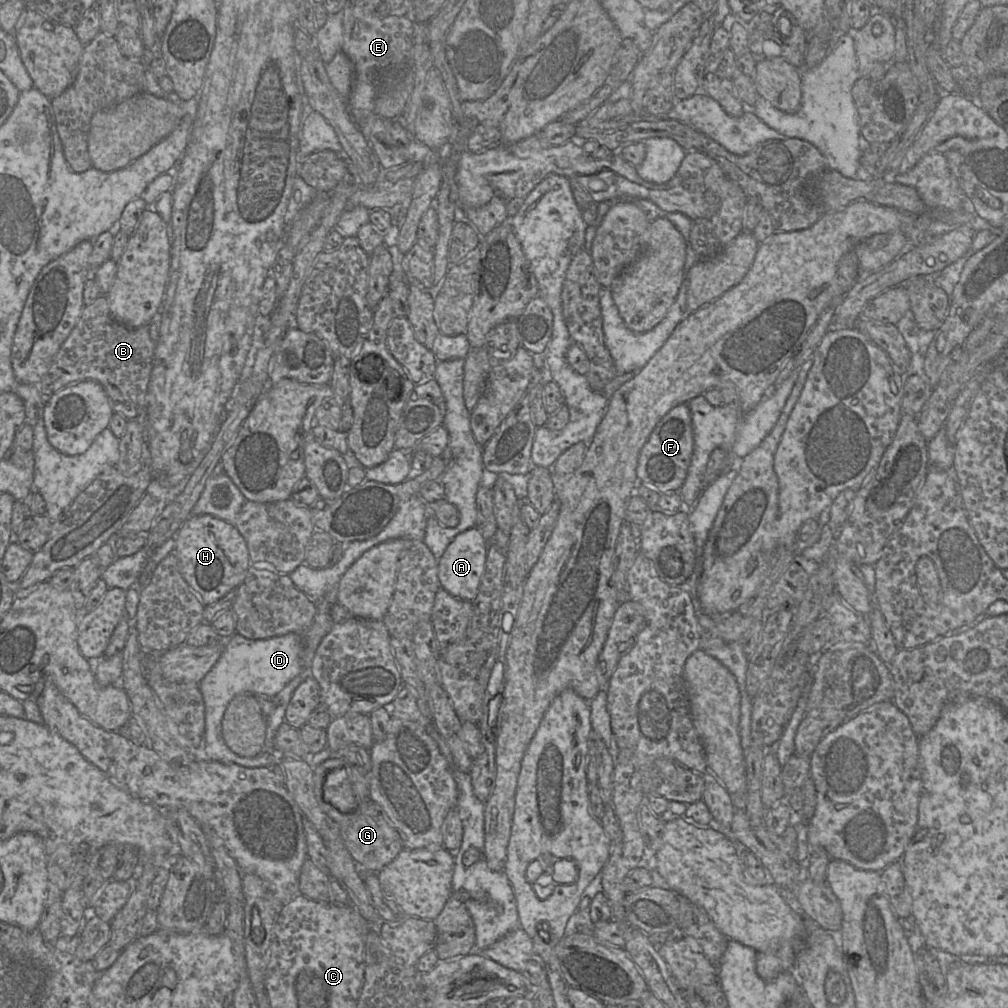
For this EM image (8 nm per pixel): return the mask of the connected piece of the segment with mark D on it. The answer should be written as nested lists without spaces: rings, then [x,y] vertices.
[[[337,586],[317,602],[317,611],[311,626],[303,635],[290,632],[266,639],[251,640],[235,632],[226,640],[224,651],[206,676],[199,683],[205,705],[205,732],[202,756],[222,763],[234,763],[243,767],[273,767],[280,763],[276,750],[264,750],[253,758],[241,757],[231,751],[222,735],[222,719],[234,697],[252,693],[273,697],[292,679],[311,668],[316,650],[322,639],[329,633],[334,622],[330,610],[336,600]]]

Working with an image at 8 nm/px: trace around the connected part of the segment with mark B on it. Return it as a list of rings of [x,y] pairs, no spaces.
[[[106,295],[85,305],[80,319],[55,355],[39,387],[49,398],[64,387],[84,380],[102,385],[114,413],[127,420],[143,421],[147,410],[148,385],[153,368],[156,342],[150,337],[149,325],[128,328],[116,321]]]

